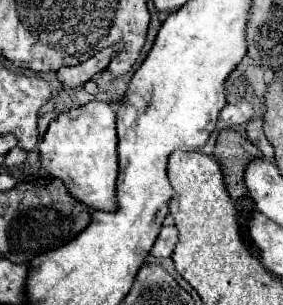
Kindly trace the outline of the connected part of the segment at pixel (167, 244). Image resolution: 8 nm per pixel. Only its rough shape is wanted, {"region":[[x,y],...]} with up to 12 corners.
{"region":[[162,227],[150,249],[152,257],[170,257],[176,227]]}

